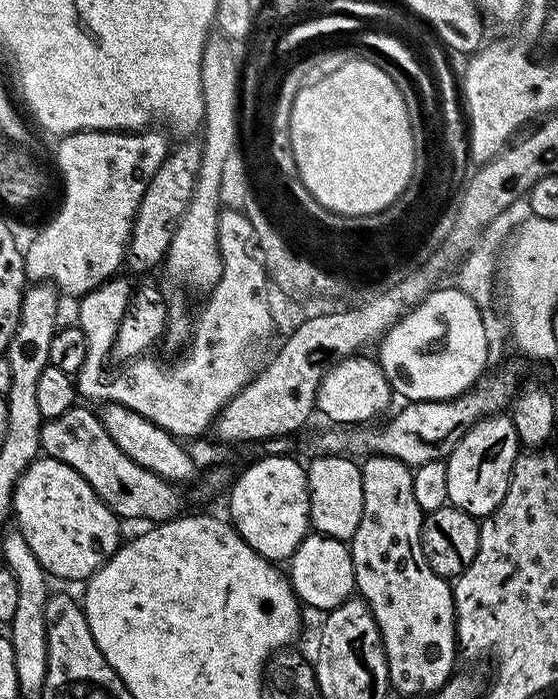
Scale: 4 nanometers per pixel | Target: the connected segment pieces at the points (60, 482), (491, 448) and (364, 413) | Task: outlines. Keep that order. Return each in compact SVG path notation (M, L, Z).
M37 458L24 471L22 478L16 483L12 499L15 527L26 538L30 550L34 550L34 558L43 566L49 577L57 576L60 580L87 581L119 550L121 521L98 498L98 494L87 484L82 474L76 473L70 466L51 458Z
M493 414L478 421L446 457L451 507L461 508L463 512L477 518L490 515L508 490L512 467L521 448L511 415Z
M357 354L349 356L346 360L339 360L338 363L331 365L327 369L328 373L323 373L320 376L320 385L316 391L316 407L315 411L320 412L325 416L325 421L331 422L336 426L364 426L372 420L375 416L380 416L388 408L388 403L394 400L394 393L392 391L392 384L386 378L386 374L382 371L379 363L375 359L367 360L364 354Z

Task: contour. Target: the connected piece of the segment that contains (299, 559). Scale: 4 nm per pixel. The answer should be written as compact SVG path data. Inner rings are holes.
M309 534L298 546L298 550L294 550L286 575L291 580L292 589L301 605L308 607L309 604L310 607L317 608L320 614L330 613L336 607L342 606L356 592L354 562L349 545L329 536Z

